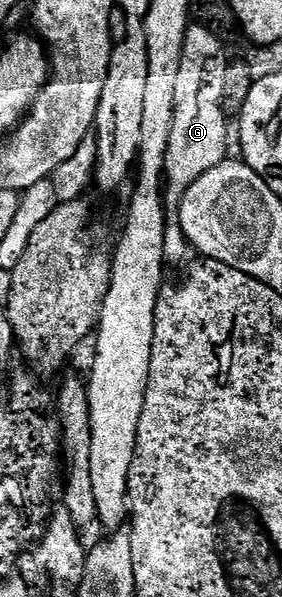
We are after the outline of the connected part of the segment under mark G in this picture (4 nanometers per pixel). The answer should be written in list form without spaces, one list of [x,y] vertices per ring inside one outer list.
[[[190,26],[186,29],[184,38],[184,50],[182,51],[182,61],[180,62],[180,75],[176,81],[176,112],[172,118],[172,134],[168,138],[168,154],[166,155],[166,174],[164,177],[164,203],[166,205],[166,233],[164,234],[164,258],[166,264],[178,264],[186,255],[191,255],[190,243],[186,240],[184,230],[180,226],[180,214],[178,207],[184,198],[186,191],[198,178],[208,174],[216,166],[220,166],[222,161],[227,159],[226,152],[226,123],[228,117],[226,111],[222,109],[222,99],[224,98],[224,74],[228,57],[222,49],[222,44],[217,35],[209,28],[201,26]]]

